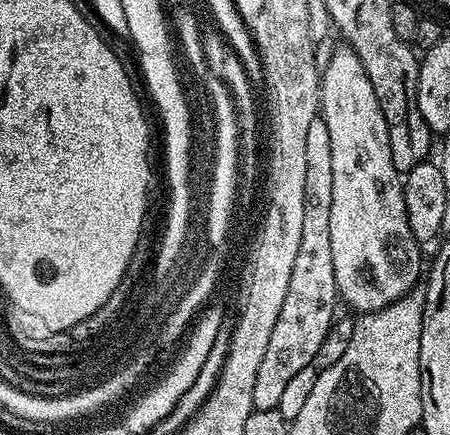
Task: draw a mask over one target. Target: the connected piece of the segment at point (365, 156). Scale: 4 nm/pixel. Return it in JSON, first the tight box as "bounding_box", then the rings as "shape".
{"bounding_box":[319,46,425,314],"shape":[[[340,46],[331,57],[321,72],[321,83],[319,85],[319,106],[321,119],[325,126],[329,126],[329,151],[333,154],[333,207],[329,210],[329,242],[333,249],[333,270],[335,271],[335,286],[337,296],[355,311],[355,314],[366,314],[369,312],[380,312],[393,302],[402,300],[404,296],[412,291],[415,283],[420,283],[421,273],[425,264],[419,261],[421,246],[413,238],[413,230],[409,230],[409,218],[405,214],[405,194],[403,193],[404,177],[393,166],[393,154],[389,146],[389,130],[385,122],[385,114],[381,110],[381,102],[377,102],[377,90],[373,90],[373,82],[369,82],[369,74],[365,74],[365,66],[361,66],[361,58],[353,49]]]}

